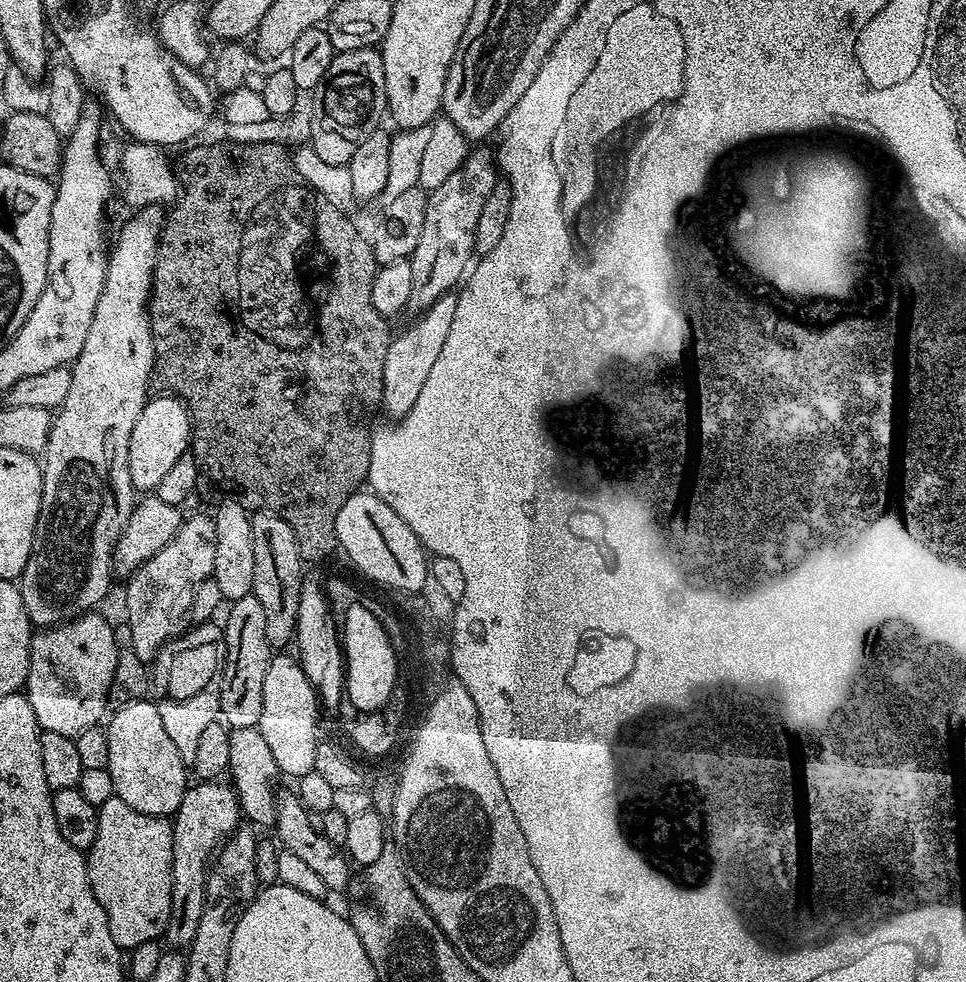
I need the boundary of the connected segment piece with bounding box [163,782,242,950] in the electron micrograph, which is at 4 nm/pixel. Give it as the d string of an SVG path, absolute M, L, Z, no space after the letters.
M196 782L184 793L176 815L171 817L172 825L172 901L170 902L170 922L166 926L163 939L172 950L187 950L198 934L198 922L202 922L202 910L206 902L208 870L221 847L222 841L236 831L242 820L240 799L235 787L225 782Z

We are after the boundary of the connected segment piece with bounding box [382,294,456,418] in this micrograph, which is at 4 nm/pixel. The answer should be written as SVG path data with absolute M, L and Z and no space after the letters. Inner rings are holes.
M449 294L438 298L434 306L430 306L424 312L415 317L416 320L404 333L393 335L390 342L390 350L386 351L386 366L382 371L384 383L383 411L386 410L392 418L405 416L418 402L418 393L422 391L422 385L426 378L430 378L430 370L446 338L450 335L450 326L454 322L454 310L456 309L456 296Z

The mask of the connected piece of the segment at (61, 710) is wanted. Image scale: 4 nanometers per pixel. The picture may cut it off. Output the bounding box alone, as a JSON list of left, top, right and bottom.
[26,610,118,738]

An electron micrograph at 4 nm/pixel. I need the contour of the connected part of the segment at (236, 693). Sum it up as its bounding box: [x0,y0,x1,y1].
[220,595,274,729]

